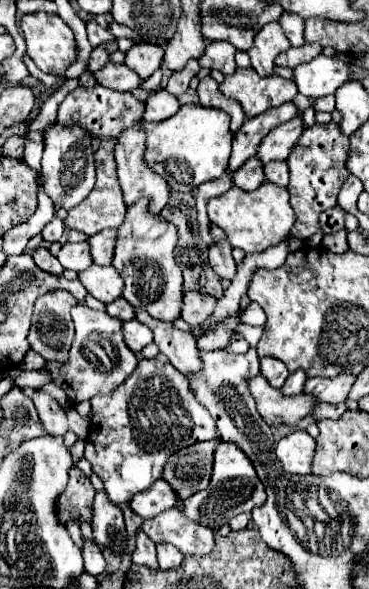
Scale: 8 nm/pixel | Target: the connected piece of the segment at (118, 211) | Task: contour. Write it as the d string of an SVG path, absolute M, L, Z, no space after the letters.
M106 139L100 143L94 159L96 159L96 187L90 191L90 195L84 199L84 203L80 203L80 207L74 207L68 211L68 217L64 221L64 225L68 229L78 229L82 233L86 233L88 237L102 231L102 229L116 229L120 227L120 223L124 221L126 215L126 203L122 201L122 191L120 191L120 183L116 179L116 161L114 161L114 143L116 139Z

